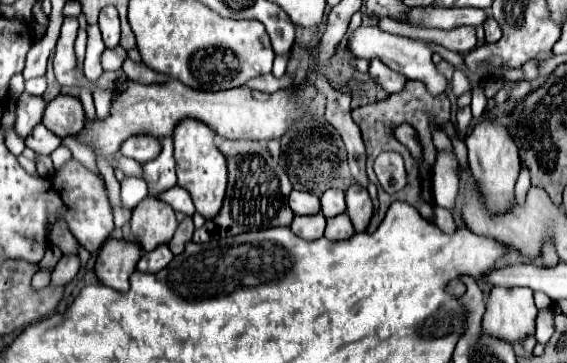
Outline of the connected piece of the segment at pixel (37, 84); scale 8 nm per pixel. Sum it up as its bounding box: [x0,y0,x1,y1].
[25,77,47,95]

